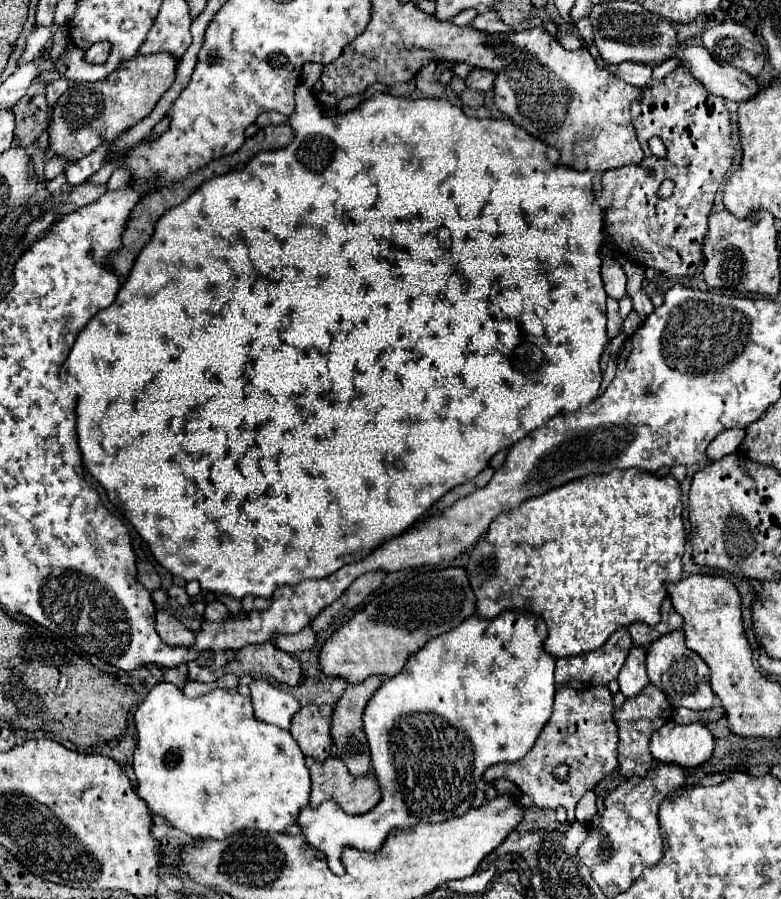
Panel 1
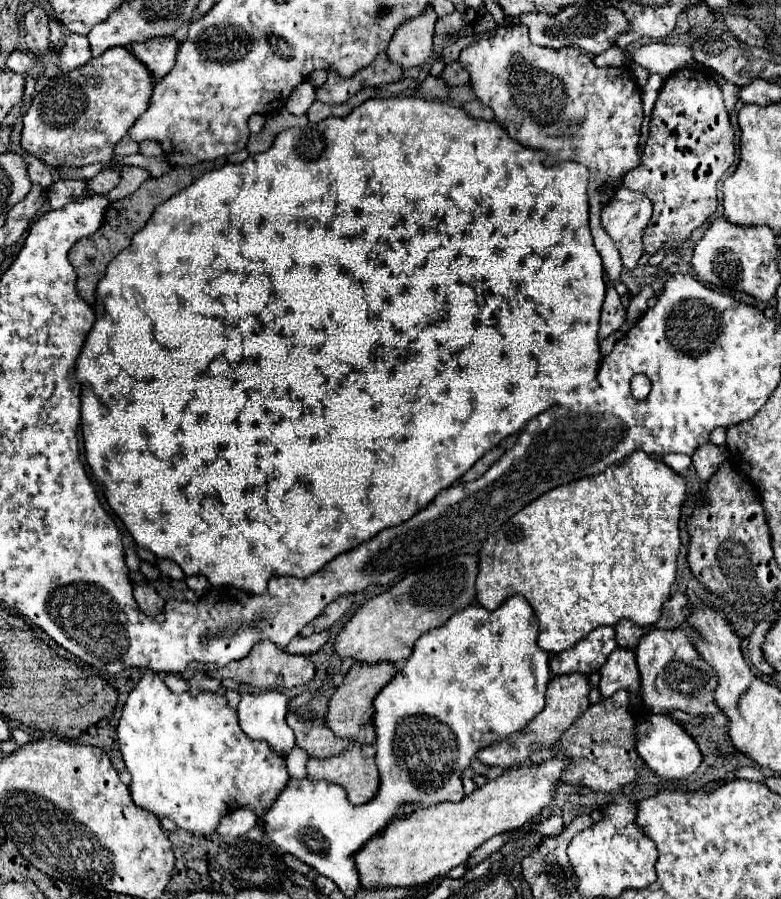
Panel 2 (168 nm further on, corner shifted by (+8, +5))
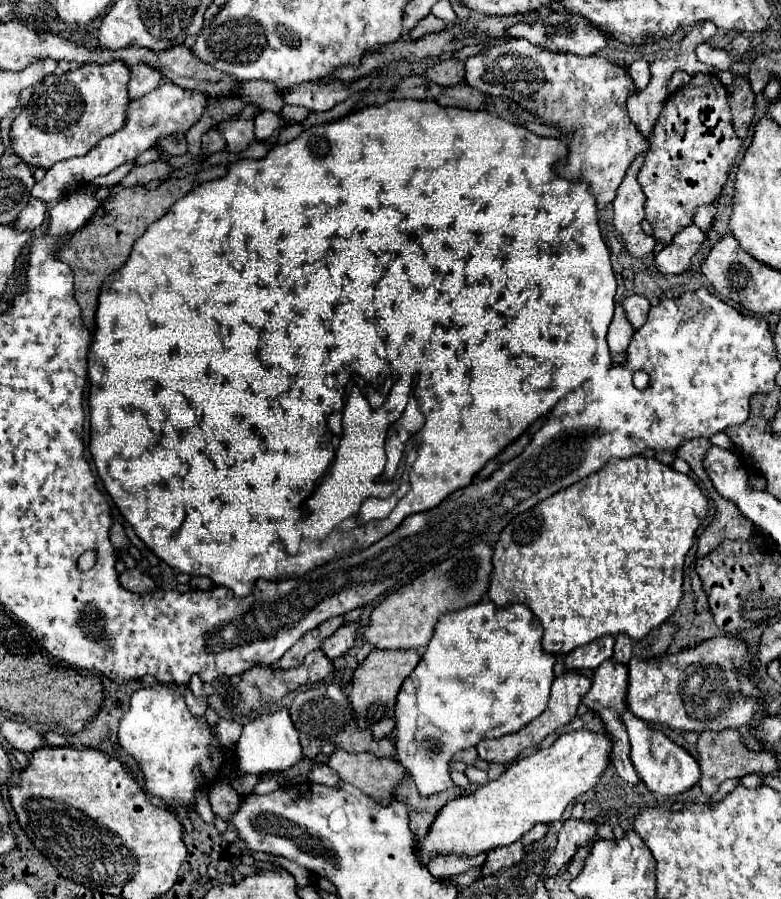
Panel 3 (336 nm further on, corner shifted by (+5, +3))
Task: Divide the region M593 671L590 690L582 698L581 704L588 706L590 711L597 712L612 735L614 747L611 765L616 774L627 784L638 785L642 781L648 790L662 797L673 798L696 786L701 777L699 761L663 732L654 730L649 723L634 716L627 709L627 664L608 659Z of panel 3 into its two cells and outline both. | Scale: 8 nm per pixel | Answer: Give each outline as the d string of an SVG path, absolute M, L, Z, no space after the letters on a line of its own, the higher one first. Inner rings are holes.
M608 659L602 665L594 670L594 678L591 679L590 690L584 695L581 704L585 704L590 708L590 711L597 712L602 723L607 727L607 731L612 735L614 740L613 752L611 754L611 765L616 771L616 774L627 784L638 785L641 782L636 769L632 764L630 757L631 744L629 742L628 733L625 724L621 722L622 712L626 712L626 690L628 680L627 664L620 664L613 659Z
M629 709L622 712L621 722L625 724L631 744L632 764L648 790L655 795L673 798L699 783L701 777L699 761L695 760L683 747L675 744L663 732L654 730L649 723L634 716Z

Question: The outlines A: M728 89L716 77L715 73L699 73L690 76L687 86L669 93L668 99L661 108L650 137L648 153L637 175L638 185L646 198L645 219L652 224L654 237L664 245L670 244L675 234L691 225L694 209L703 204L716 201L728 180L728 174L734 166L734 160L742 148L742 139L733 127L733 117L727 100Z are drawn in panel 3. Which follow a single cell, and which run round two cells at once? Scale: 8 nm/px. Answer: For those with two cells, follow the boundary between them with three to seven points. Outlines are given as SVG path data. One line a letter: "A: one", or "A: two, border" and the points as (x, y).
A: one

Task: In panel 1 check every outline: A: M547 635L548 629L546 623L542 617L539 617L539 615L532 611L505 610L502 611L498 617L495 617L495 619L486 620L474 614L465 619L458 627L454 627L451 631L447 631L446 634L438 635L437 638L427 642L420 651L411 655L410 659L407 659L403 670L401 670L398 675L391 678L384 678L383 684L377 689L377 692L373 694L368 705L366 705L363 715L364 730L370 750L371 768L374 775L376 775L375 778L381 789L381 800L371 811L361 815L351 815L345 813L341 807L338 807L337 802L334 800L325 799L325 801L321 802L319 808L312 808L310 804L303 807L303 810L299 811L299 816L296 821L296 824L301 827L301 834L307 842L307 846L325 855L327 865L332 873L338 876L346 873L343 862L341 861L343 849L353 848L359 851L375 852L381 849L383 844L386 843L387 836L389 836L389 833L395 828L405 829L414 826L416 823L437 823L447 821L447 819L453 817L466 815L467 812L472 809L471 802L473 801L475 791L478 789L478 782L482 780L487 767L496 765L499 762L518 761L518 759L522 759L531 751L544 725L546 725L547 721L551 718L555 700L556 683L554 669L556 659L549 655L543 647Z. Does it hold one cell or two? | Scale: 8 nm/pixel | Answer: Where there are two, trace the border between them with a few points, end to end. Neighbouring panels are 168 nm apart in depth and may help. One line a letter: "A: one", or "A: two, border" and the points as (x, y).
A: one

